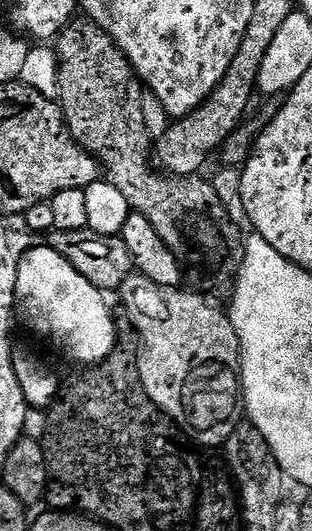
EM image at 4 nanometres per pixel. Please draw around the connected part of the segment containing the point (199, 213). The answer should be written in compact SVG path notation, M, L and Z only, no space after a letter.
M72 23L68 25L57 38L57 56L59 58L59 95L57 104L63 111L63 117L67 120L67 126L73 135L73 139L86 153L91 154L91 156L99 162L106 180L110 181L113 187L117 187L117 191L121 191L121 195L125 195L125 199L129 199L129 207L131 210L145 215L145 219L149 219L149 223L153 223L153 231L157 231L157 235L161 235L161 243L165 243L165 247L169 247L169 251L173 251L173 255L179 260L179 264L186 270L185 281L192 290L198 291L204 295L223 293L226 289L228 292L228 290L234 286L239 276L239 269L243 266L243 246L245 244L245 237L244 234L239 234L239 232L241 232L240 226L235 225L233 219L229 219L229 211L225 211L225 207L221 207L221 199L217 199L217 191L210 180L199 181L203 179L196 179L195 177L173 177L157 171L156 166L153 164L153 139L145 127L145 111L143 110L145 86L143 82L140 81L139 76L135 74L135 68L131 66L127 56L119 50L117 43L106 31L90 23L82 24L83 25Z

